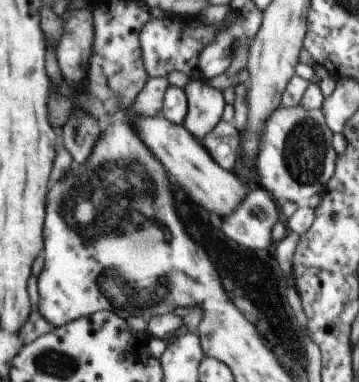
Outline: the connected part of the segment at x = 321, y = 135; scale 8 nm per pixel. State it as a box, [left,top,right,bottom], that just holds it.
[255,104,336,207]

